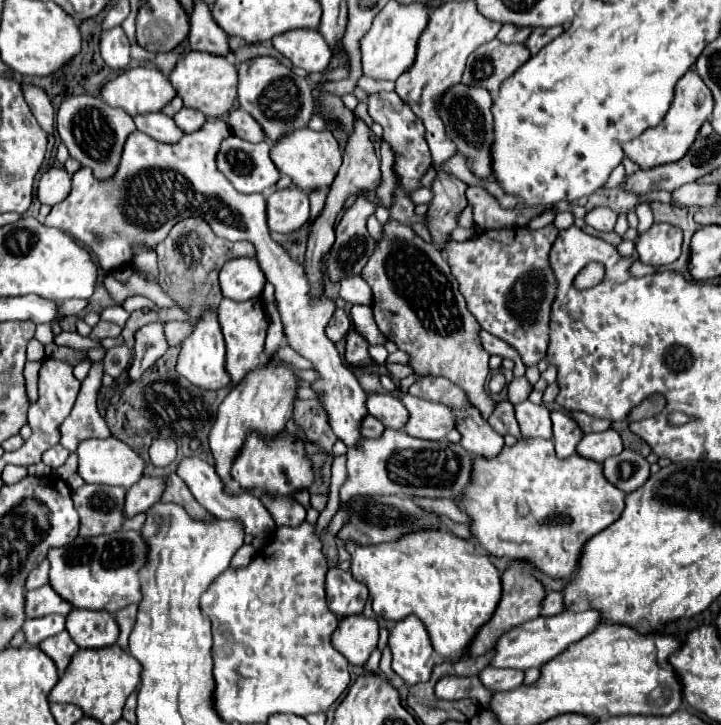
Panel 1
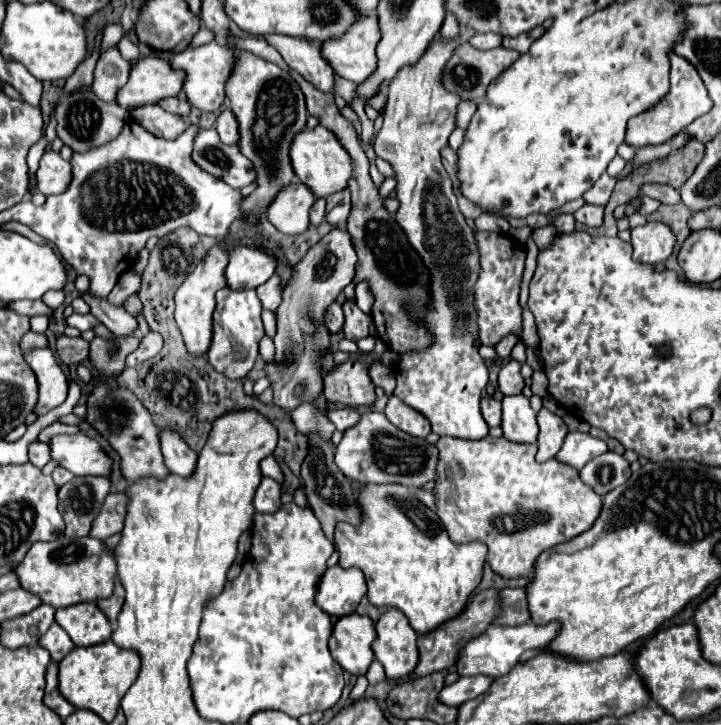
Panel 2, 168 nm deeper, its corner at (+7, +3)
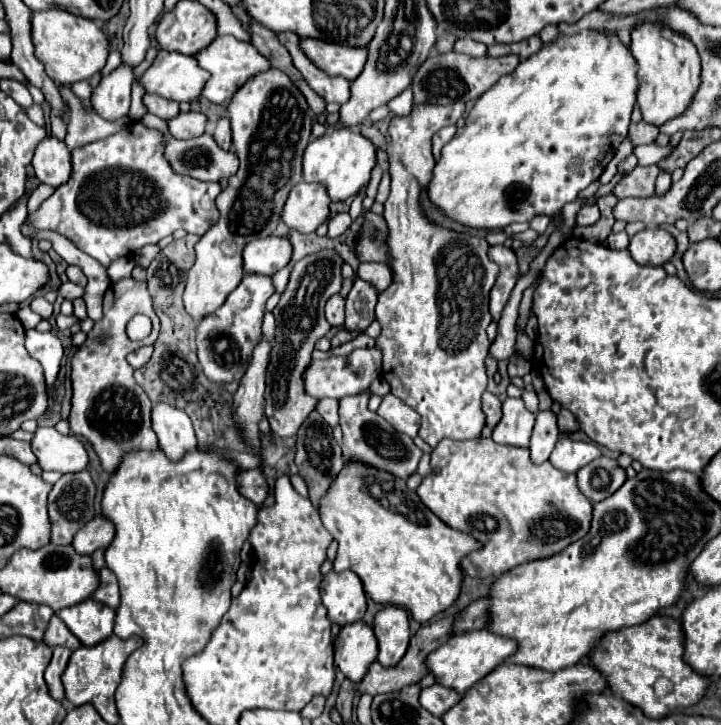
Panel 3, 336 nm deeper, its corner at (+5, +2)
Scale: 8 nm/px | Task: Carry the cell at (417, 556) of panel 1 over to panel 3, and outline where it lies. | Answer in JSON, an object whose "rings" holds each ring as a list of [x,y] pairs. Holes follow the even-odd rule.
{"rings":[[[362,461],[344,463],[342,473],[338,473],[338,477],[334,477],[334,485],[330,485],[330,493],[322,497],[318,513],[330,535],[338,541],[334,571],[354,571],[372,601],[406,605],[418,623],[430,621],[456,601],[464,577],[460,571],[460,559],[480,547],[470,535],[454,531],[434,517],[434,513],[420,501],[416,491],[406,487],[404,479],[398,479],[382,469],[374,469],[372,465],[362,465]]]}

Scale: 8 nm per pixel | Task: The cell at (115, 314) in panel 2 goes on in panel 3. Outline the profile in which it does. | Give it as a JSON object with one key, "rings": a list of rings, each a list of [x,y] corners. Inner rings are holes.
{"rings":[[[66,281],[66,283],[62,283],[62,285],[58,287],[58,293],[60,293],[64,299],[70,299],[70,301],[72,301],[72,299],[84,295],[84,287],[80,287],[80,285],[72,283],[72,281]]]}

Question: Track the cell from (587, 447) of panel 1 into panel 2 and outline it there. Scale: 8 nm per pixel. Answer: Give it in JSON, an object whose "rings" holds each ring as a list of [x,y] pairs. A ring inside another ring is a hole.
{"rings":[[[570,432],[564,440],[564,446],[556,454],[556,458],[560,462],[580,470],[584,464],[588,464],[592,458],[604,454],[606,450],[608,450],[606,442],[602,442],[600,438],[594,438],[584,432]]]}

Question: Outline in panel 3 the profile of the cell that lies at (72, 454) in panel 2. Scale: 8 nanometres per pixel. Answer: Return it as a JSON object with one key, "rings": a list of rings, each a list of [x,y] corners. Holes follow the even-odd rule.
{"rings":[[[38,427],[30,445],[44,471],[76,473],[88,465],[84,445],[74,435],[60,435],[54,427]]]}

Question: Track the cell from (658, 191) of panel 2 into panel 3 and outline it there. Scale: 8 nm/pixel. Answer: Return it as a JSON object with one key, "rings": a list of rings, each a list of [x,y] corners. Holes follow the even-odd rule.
{"rings":[[[657,164],[647,167],[637,166],[632,173],[624,175],[618,185],[614,185],[612,193],[616,197],[618,197],[618,193],[624,193],[618,199],[650,197],[650,195],[654,195],[654,183],[656,183],[659,173],[660,170]]]}

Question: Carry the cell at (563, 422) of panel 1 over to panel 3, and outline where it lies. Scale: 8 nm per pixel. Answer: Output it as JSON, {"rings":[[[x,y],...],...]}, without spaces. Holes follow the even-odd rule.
{"rings":[[[538,411],[532,437],[530,437],[530,447],[528,447],[532,461],[534,463],[548,461],[558,437],[560,437],[560,431],[556,423],[556,415],[552,411]]]}

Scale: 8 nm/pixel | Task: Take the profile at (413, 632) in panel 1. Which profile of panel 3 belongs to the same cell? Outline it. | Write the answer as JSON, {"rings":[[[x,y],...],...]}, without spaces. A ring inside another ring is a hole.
{"rings":[[[388,605],[374,617],[374,635],[378,639],[378,661],[386,667],[396,665],[408,649],[410,627],[408,613],[402,607]]]}

